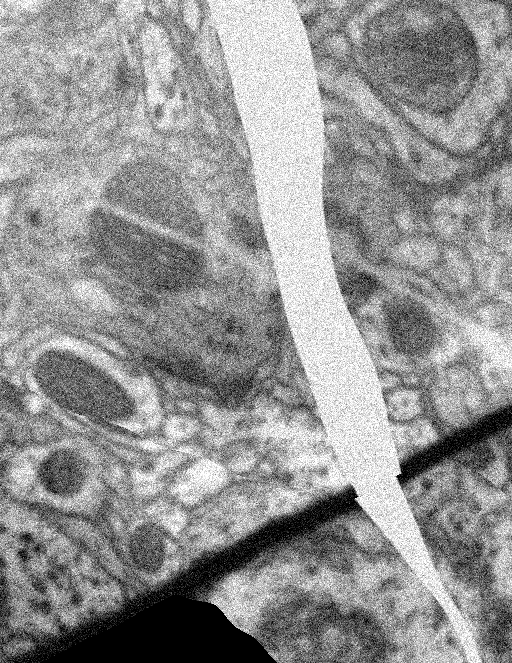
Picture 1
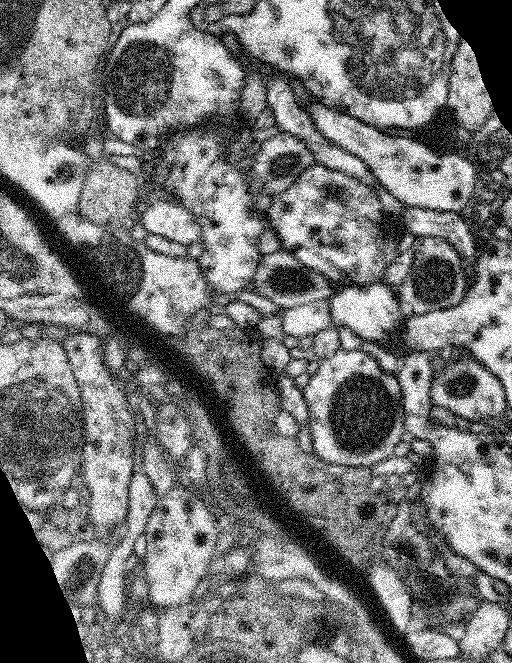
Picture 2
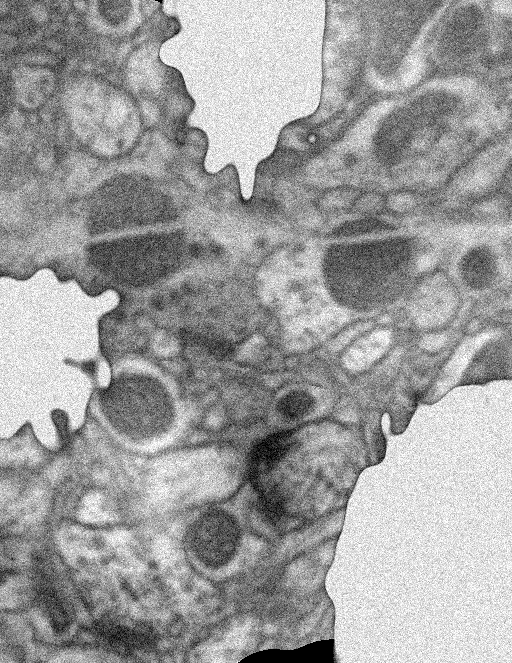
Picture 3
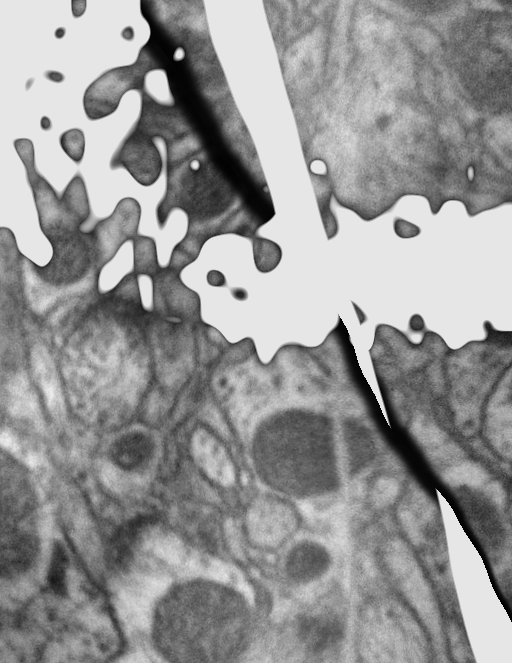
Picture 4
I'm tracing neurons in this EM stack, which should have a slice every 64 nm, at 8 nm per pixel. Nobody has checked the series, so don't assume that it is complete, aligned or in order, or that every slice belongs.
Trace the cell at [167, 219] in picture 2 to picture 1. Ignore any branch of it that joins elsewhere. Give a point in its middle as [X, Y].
[404, 403]

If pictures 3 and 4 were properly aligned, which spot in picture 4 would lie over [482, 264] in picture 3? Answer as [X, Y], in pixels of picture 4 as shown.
[309, 560]

